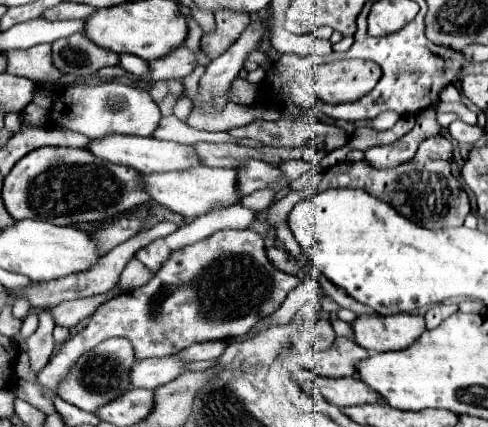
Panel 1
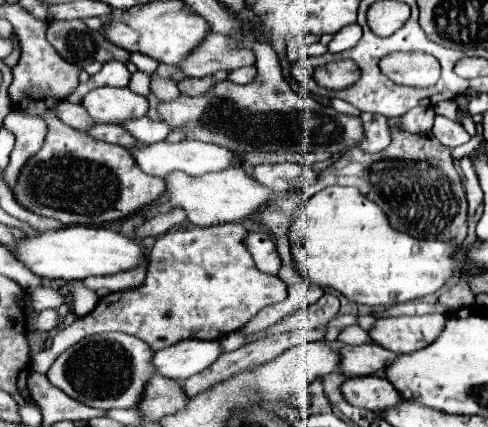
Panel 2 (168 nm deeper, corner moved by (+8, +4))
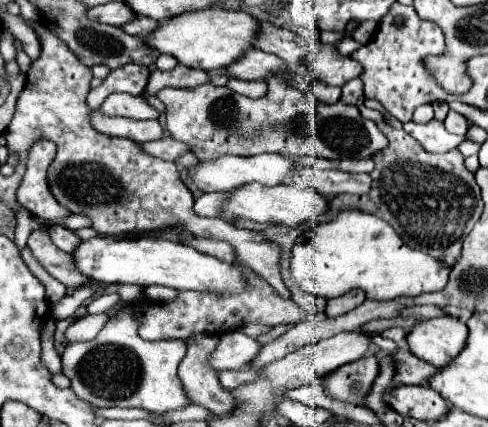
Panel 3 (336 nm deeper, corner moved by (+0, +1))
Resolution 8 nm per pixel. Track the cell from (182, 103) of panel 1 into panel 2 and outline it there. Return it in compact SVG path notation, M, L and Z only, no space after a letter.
M152 75L150 89L152 89L152 93L154 93L160 101L166 101L166 103L174 101L174 99L180 95L180 91L178 91L178 87L176 87L174 81L160 79L160 77L156 77L156 75Z

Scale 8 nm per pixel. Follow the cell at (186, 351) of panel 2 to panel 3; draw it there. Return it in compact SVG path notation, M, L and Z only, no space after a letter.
M232 330L222 334L218 348L210 356L210 366L218 372L222 370L240 370L250 366L250 362L258 356L262 344L256 338L246 336L240 330Z

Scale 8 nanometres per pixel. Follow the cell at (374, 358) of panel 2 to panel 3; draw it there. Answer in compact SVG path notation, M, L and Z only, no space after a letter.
M398 350L394 352L394 358L396 358L396 382L402 382L402 384L428 386L430 378L438 372L436 366L416 358L412 352Z

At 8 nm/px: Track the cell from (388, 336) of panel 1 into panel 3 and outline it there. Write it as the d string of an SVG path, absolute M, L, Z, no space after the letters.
M442 316L418 322L408 334L408 346L418 358L442 368L448 366L466 346L468 326L456 318Z

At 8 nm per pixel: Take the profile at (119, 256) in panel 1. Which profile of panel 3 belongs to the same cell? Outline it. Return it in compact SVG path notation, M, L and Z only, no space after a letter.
M202 194L196 204L194 210L198 216L220 216L220 208L226 202L226 194Z

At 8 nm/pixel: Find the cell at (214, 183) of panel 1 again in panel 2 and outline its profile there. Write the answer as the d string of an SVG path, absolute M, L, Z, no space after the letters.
M228 167L228 169L206 173L200 177L190 177L180 171L174 171L166 175L164 181L166 181L164 197L172 203L172 207L184 209L188 215L188 221L200 227L242 221L244 217L248 217L250 213L256 213L262 205L266 205L274 197L272 189L256 183L240 167Z

